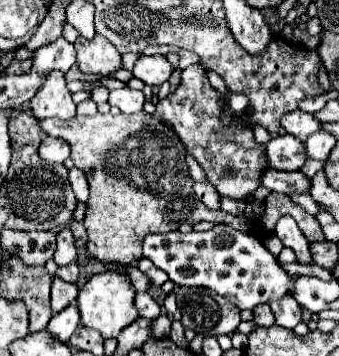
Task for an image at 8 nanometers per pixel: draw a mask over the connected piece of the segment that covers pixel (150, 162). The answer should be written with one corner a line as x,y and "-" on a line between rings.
140,111
134,115
112,117
96,113
92,117
74,117
70,121
44,119
42,131
50,137
66,139
72,147
72,161
82,169
90,183
90,199
86,209
88,251
102,263
130,265
142,257
142,241
148,233
174,231
182,223
224,223
242,233
249,232
245,216
232,216
225,211
208,209
192,191
192,177
186,165
186,147
178,135

